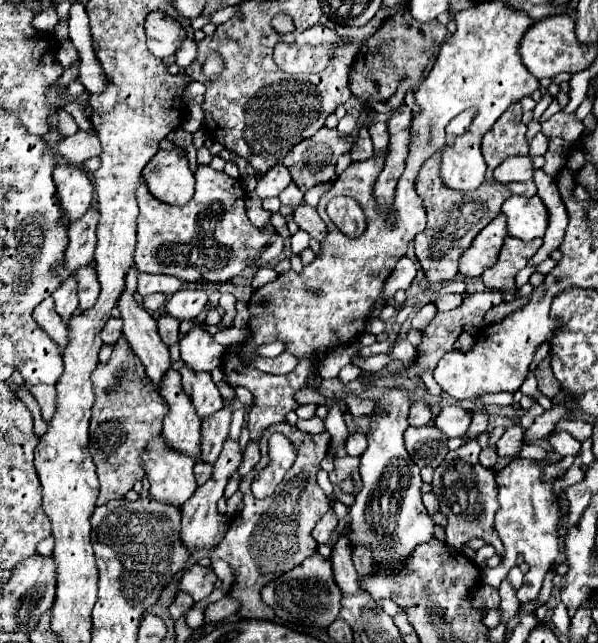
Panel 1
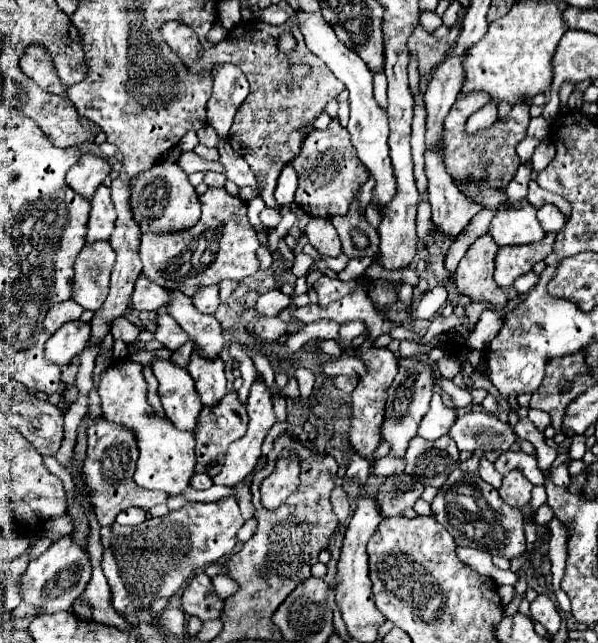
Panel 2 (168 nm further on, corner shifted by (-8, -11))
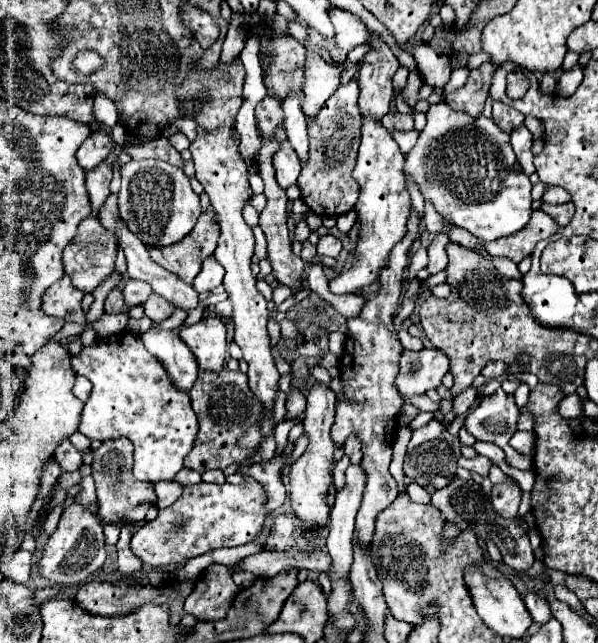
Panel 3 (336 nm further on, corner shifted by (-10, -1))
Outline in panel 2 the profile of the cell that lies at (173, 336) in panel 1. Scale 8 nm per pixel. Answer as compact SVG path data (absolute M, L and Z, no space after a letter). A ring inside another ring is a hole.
M159 313L155 323L157 323L155 339L161 341L167 349L177 351L181 345L185 345L189 341L189 335L185 335L185 331L179 327L179 323L171 315Z

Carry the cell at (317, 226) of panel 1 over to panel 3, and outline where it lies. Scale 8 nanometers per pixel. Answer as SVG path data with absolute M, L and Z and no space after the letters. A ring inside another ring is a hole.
M323 233L317 243L317 253L321 257L339 257L341 253L341 241L333 233Z

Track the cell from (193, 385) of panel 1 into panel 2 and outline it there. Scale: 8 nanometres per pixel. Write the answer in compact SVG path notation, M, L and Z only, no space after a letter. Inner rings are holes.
M193 349L187 371L195 379L195 387L201 395L203 405L213 407L223 399L227 383L223 373L223 359L201 359L201 355L197 355L197 349Z

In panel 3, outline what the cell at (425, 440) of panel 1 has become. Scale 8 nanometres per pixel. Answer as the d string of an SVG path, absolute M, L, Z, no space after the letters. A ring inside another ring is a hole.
M433 419L425 427L413 431L407 445L403 473L417 481L431 481L435 475L453 477L459 457L459 437L451 435L441 421Z

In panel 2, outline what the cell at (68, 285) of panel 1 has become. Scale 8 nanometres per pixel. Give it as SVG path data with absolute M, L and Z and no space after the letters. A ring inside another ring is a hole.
M69 321L65 323L55 335L51 335L45 343L45 359L49 359L51 363L57 363L59 367L69 365L73 361L73 357L77 357L87 341L89 341L89 323L83 321Z

